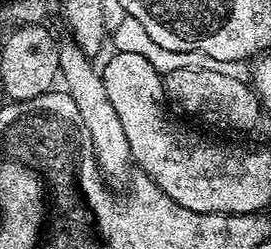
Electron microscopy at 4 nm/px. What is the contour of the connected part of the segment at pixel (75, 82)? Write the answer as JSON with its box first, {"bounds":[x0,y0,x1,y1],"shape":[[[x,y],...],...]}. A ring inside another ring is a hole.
{"bounds":[58,42,132,185],"shape":[[[73,42],[59,43],[58,52],[61,83],[66,83],[63,84],[65,92],[72,98],[72,102],[76,102],[80,115],[84,117],[84,126],[88,126],[88,134],[92,138],[92,146],[98,159],[98,168],[107,181],[117,180],[125,185],[131,175],[130,168],[132,169],[130,147],[128,138],[124,138],[124,126],[120,126],[120,114],[116,114],[112,102],[108,102],[108,90],[104,90],[101,71],[90,65],[91,57],[83,53]]]}

